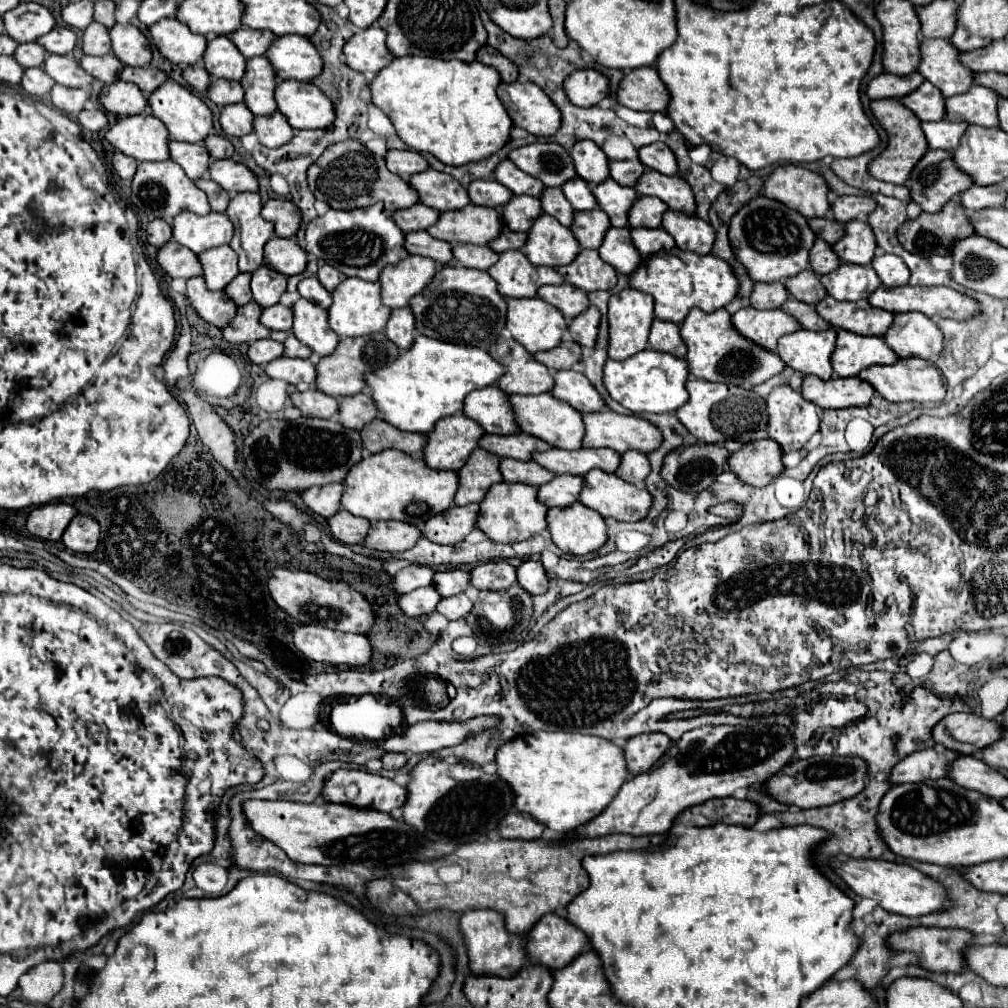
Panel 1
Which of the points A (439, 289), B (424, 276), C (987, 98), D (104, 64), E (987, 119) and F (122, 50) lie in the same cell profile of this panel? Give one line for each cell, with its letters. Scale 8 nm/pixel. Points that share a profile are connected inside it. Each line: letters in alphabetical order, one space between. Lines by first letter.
A
B
C E
D
F

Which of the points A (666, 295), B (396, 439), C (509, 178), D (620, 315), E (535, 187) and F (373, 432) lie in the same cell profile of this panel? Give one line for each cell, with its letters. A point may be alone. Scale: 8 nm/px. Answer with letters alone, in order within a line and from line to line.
A
B F
C E
D

